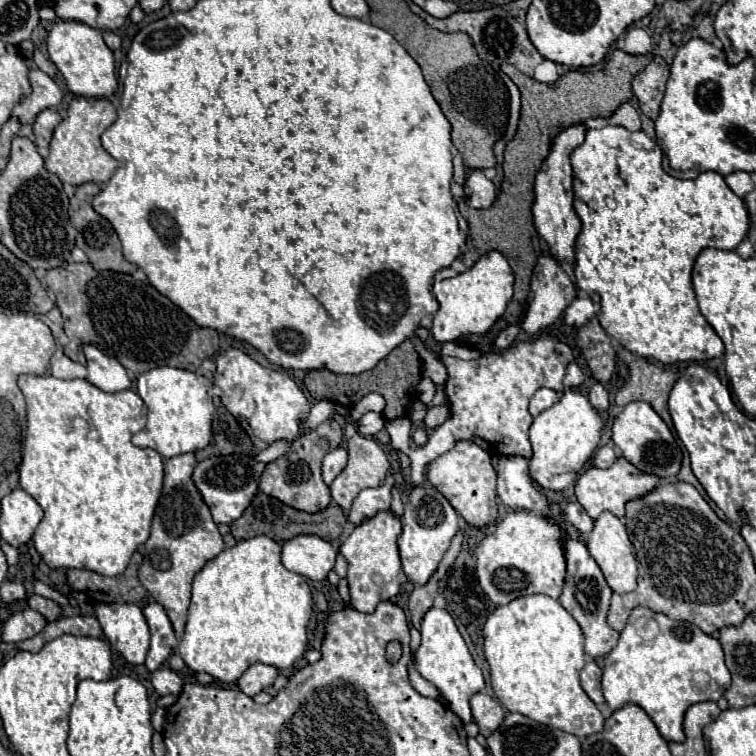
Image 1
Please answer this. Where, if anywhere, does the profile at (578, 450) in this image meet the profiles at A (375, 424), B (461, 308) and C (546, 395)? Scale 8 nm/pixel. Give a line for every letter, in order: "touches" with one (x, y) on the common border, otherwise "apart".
A: apart
B: apart
C: touches (549, 407)

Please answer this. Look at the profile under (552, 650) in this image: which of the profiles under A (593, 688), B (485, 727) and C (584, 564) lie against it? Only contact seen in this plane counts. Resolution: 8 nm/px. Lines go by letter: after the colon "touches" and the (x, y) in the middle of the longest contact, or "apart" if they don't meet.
A: touches (583, 688)
B: touches (499, 701)
C: touches (577, 624)

